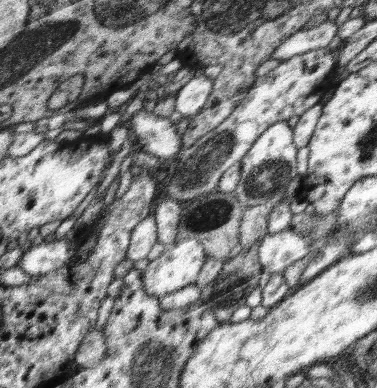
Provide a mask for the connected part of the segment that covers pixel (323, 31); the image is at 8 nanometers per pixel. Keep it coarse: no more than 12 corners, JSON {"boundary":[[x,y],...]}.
{"boundary":[[328,19],[291,34],[272,57],[283,61],[328,47],[338,27]]}

